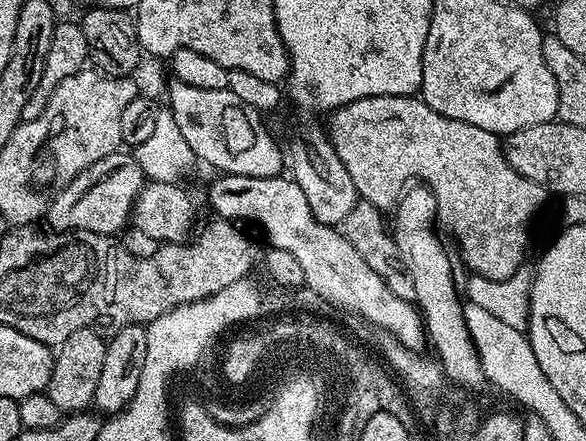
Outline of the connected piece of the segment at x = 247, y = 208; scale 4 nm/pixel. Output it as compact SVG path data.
M221 174L216 178L220 179L214 180L208 191L208 203L216 210L215 214L221 219L243 221L245 224L260 223L269 244L294 253L302 265L307 290L321 295L326 302L344 311L361 315L366 322L373 323L380 333L391 336L408 348L425 346L426 332L419 310L409 300L394 297L394 293L386 289L386 281L382 281L382 277L378 277L378 273L362 261L354 245L346 241L339 229L318 221L318 217L310 213L306 196L291 177L283 174L274 177Z

